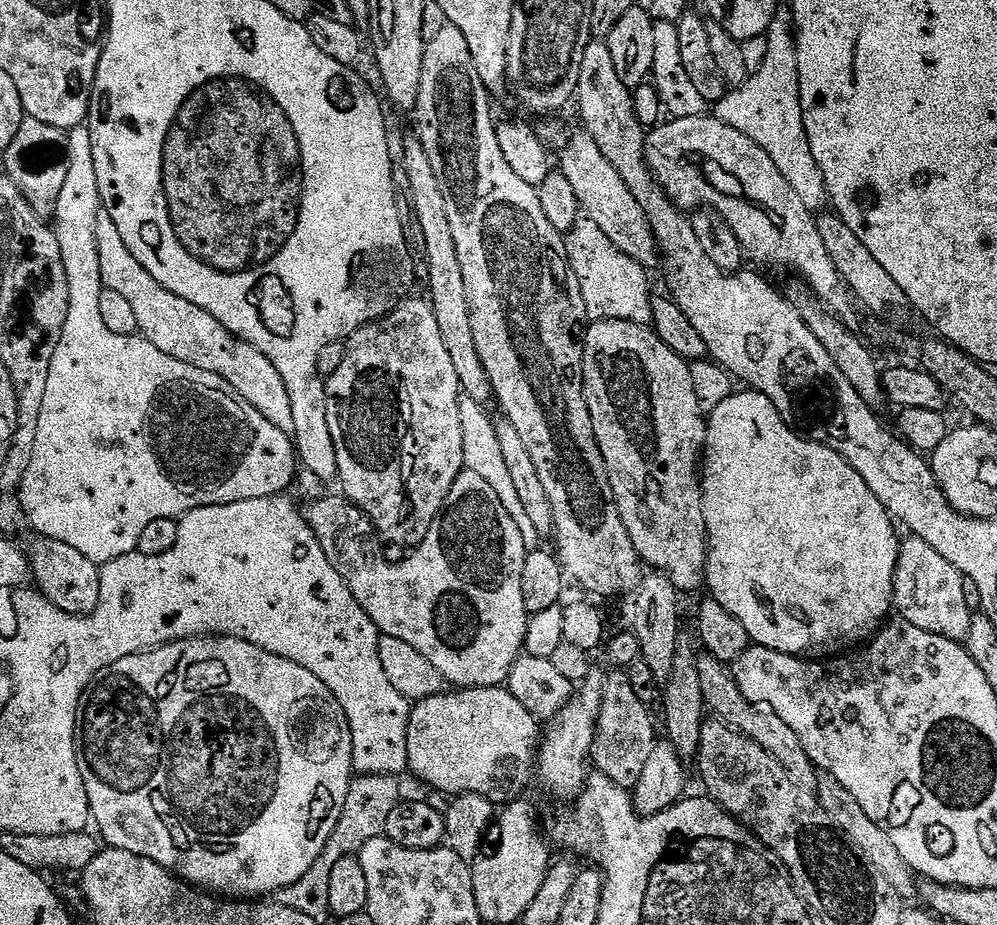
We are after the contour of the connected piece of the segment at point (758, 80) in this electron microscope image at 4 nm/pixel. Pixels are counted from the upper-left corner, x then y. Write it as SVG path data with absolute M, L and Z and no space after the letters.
M777 14L766 33L768 49L760 69L753 71L740 87L733 87L716 104L714 115L748 135L770 154L778 170L802 198L808 208L818 210L828 200L822 170L814 160L810 142L806 138L804 115L800 105L800 75L796 69L794 32L789 21Z

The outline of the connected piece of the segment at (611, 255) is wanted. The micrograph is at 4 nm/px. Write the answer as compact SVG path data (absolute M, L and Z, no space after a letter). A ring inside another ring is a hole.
M579 217L568 236L568 262L583 296L589 321L629 320L635 324L652 324L650 284L647 269L617 247L596 220ZM596 232L596 244L588 244Z

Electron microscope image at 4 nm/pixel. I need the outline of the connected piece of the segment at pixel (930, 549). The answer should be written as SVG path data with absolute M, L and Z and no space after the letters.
M912 534L907 538L909 540L905 539L900 545L900 557L896 563L894 608L899 619L918 626L918 630L933 632L942 638L950 638L957 642L967 641L974 609L968 605L969 589L966 587L964 573L958 571L954 566L950 566L950 562L946 562L946 558L942 558L942 554L938 554L938 550L934 550L934 546L930 546L922 537Z

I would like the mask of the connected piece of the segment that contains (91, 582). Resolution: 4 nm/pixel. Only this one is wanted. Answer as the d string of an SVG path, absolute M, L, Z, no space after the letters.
M40 538L30 548L30 572L39 591L48 597L50 603L64 612L82 616L92 612L98 604L100 593L101 565L95 564L86 554L82 554L71 542L53 538Z

